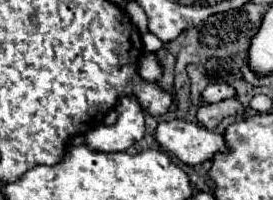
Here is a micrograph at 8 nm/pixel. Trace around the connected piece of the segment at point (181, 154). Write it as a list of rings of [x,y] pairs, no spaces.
[[[161,120],[155,128],[155,140],[163,150],[189,166],[211,160],[215,152],[225,152],[221,134],[181,120]]]

